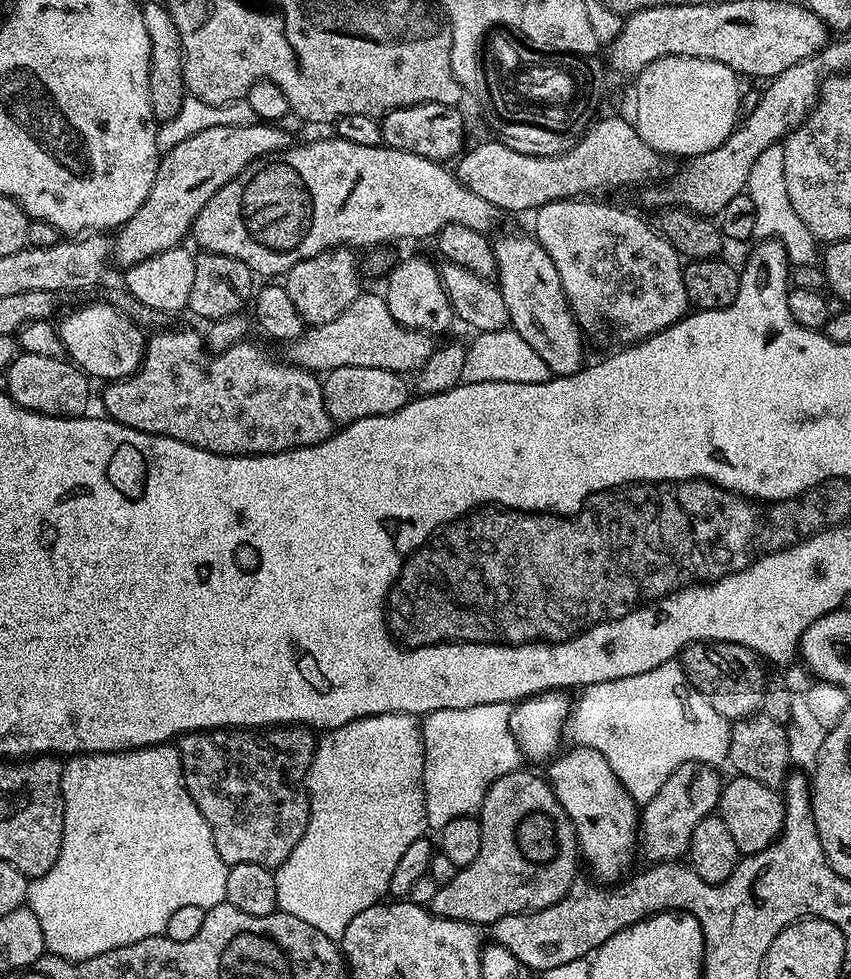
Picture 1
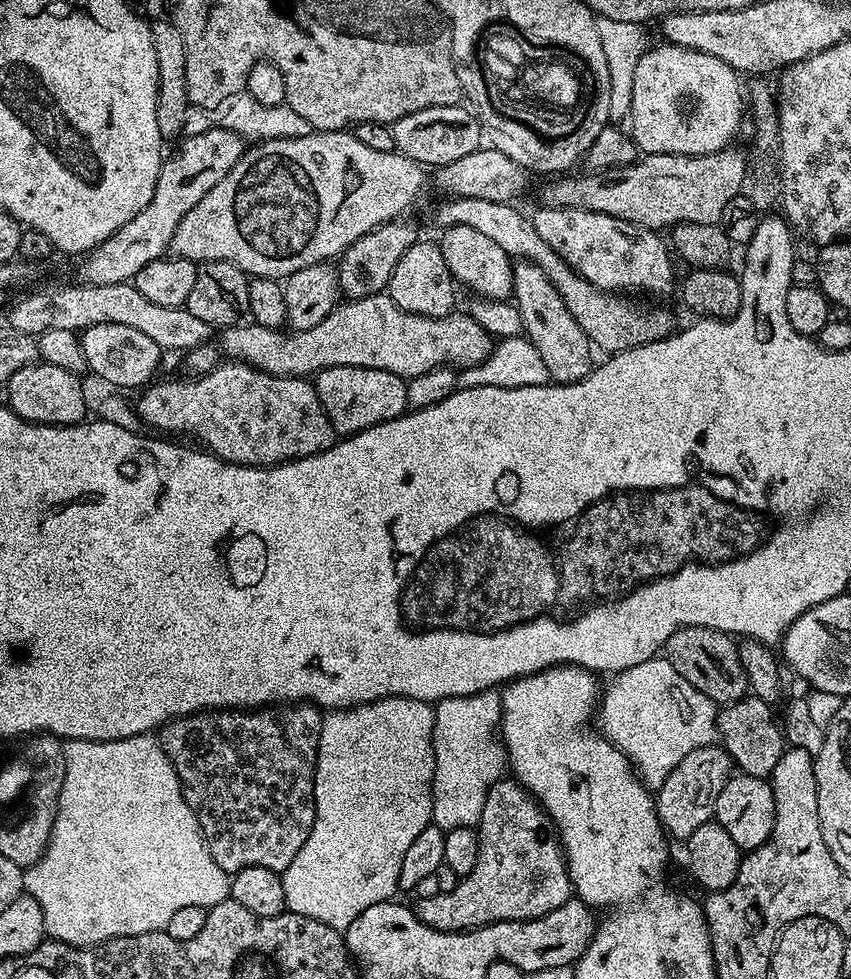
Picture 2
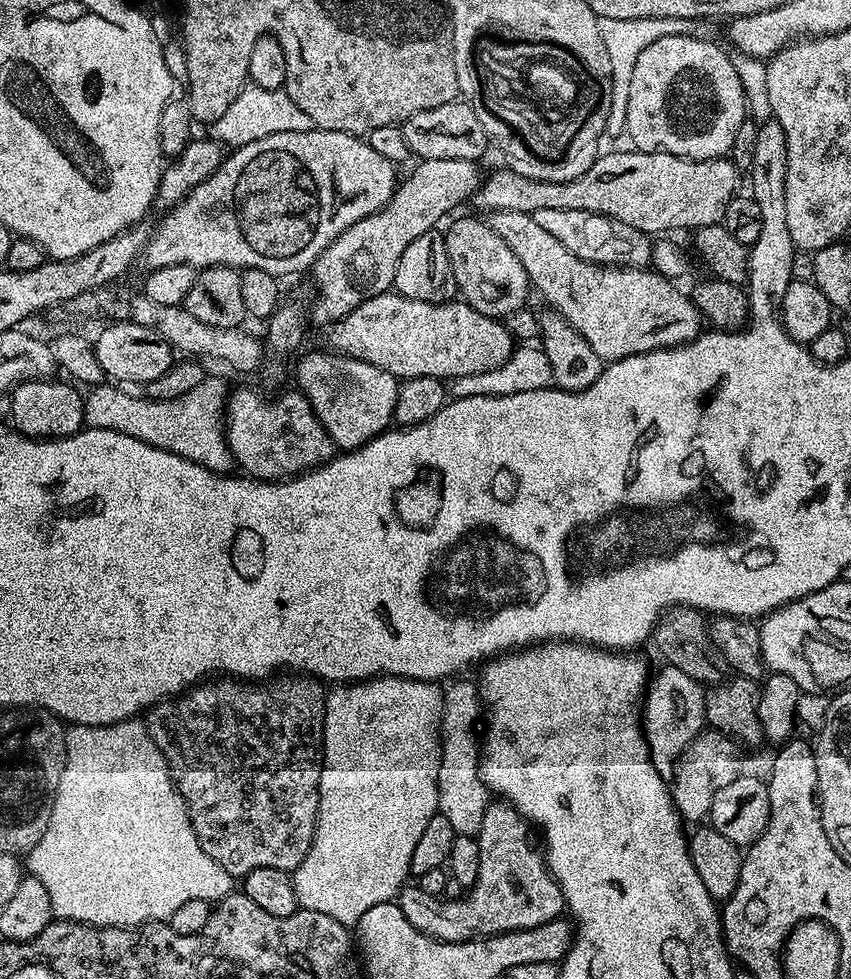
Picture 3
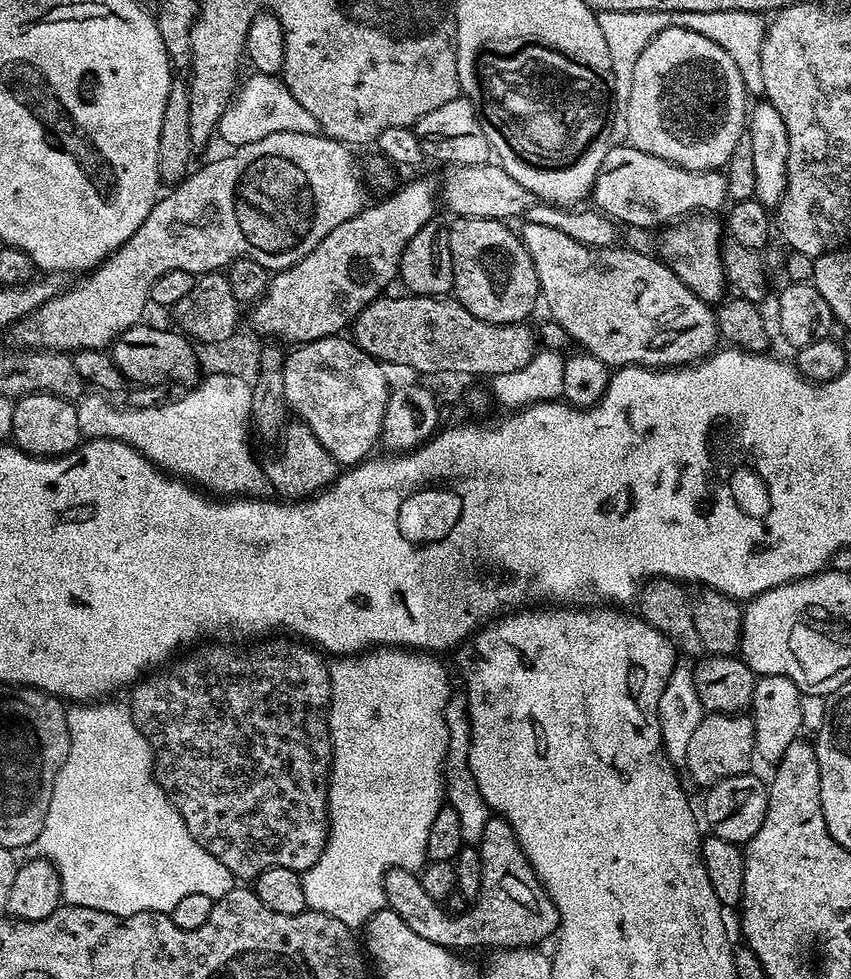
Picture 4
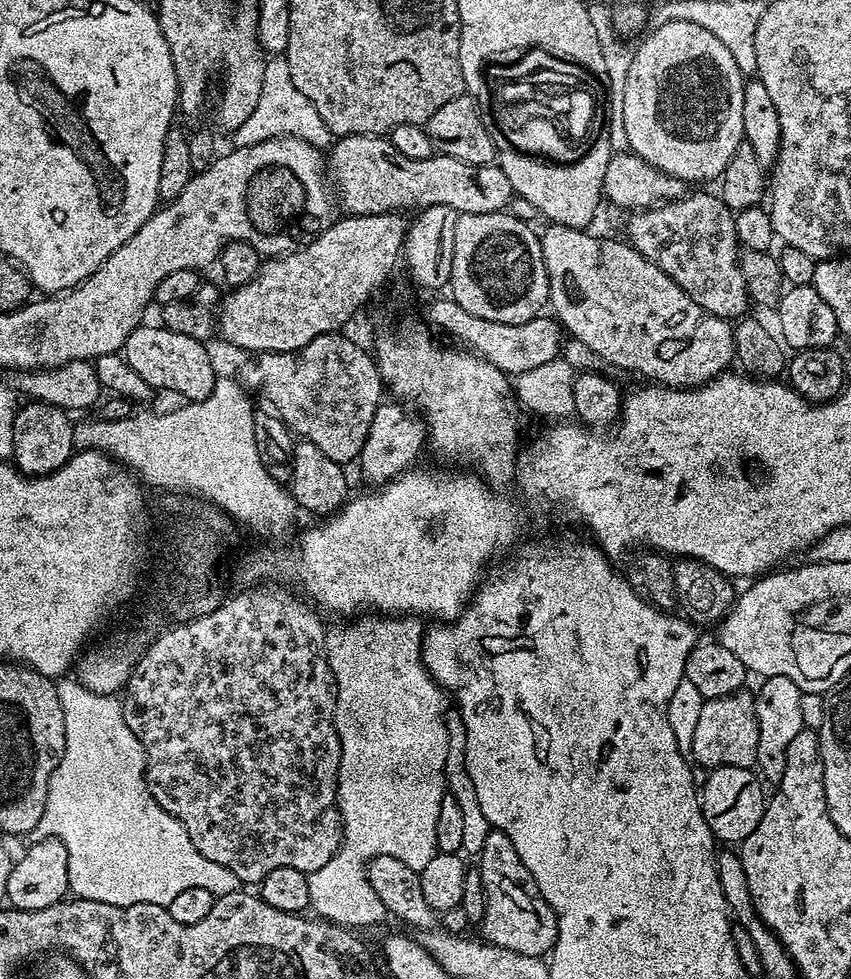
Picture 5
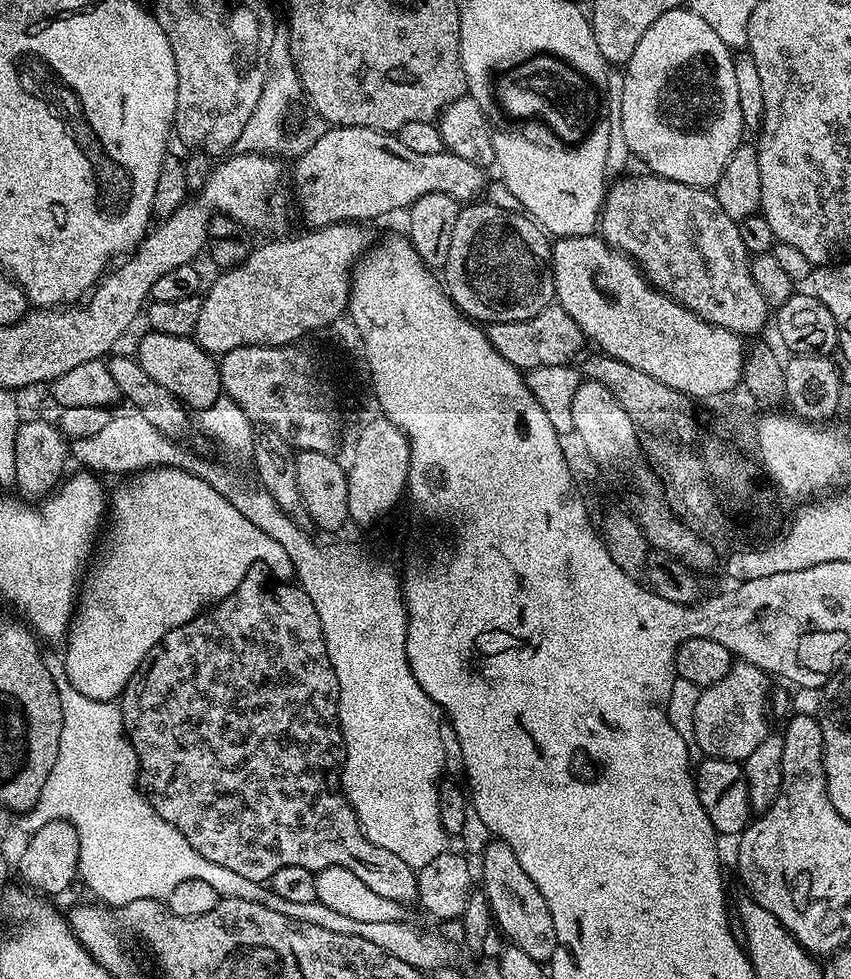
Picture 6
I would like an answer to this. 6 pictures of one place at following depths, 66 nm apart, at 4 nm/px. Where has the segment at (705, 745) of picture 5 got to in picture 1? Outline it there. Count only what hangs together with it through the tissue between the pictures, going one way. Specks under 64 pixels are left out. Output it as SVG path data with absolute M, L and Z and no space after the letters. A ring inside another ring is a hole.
M683 764L662 782L662 790L650 798L648 804L643 805L640 812L640 827L638 829L638 848L648 862L659 862L661 860L679 861L687 853L690 834L694 834L694 826L702 822L702 818L713 815L717 811L722 791L722 779L715 767L710 764Z

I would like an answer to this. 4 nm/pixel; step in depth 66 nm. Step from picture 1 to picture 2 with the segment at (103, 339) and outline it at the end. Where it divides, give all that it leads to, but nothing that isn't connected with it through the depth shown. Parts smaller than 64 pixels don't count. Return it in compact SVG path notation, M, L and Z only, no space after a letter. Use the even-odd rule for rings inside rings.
M117 324L90 326L83 329L79 341L82 346L87 371L89 373L92 371L98 379L105 380L108 384L113 384L116 387L113 389L116 390L122 390L118 388L140 388L144 383L147 385L153 379L151 376L155 374L156 367L160 364L160 356L162 356L162 350L158 346L158 342L153 342L151 338L146 338L146 334L141 334L138 330L132 329L131 326L118 326Z

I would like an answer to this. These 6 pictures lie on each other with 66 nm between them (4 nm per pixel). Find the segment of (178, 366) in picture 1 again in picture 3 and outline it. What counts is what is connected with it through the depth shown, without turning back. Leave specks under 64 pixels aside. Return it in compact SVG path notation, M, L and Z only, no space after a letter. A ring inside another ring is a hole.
M240 388L231 393L227 397L227 409L226 409L226 435L229 450L232 452L232 459L238 465L240 464L239 471L241 473L247 474L249 477L266 480L269 482L275 482L277 480L282 480L285 478L295 478L300 475L302 472L310 472L314 468L320 468L324 464L329 464L332 461L333 456L337 455L338 449L334 441L331 440L330 434L327 433L327 430L323 428L322 422L319 421L318 417L315 416L314 409L311 408L310 402L304 396L302 391L293 390L294 392L284 392L281 391L279 394L281 396L276 396L271 400L268 396L263 396L260 392L255 392L252 388Z

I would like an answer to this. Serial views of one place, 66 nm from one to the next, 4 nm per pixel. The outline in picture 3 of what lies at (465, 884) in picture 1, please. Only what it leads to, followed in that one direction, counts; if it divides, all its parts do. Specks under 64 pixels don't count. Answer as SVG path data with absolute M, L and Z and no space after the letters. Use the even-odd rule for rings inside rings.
M507 802L489 803L485 816L482 817L480 832L475 836L482 862L478 866L478 878L472 888L467 889L460 901L448 901L438 896L426 894L419 886L401 887L398 893L398 903L402 914L422 934L426 934L435 940L441 940L447 944L461 944L467 940L483 938L485 936L497 936L503 932L514 930L530 930L536 926L542 926L551 920L561 919L566 905L564 895L548 870L547 859L536 844L532 841L533 829L527 820L518 814L518 810Z

